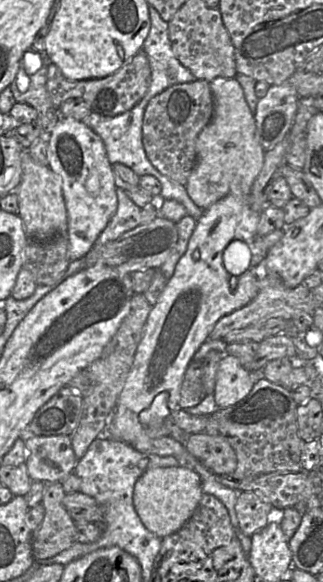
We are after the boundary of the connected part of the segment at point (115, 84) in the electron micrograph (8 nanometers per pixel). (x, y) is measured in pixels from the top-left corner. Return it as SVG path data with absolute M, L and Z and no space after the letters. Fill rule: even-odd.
M143 50L115 73L98 79L71 81L64 77L60 69L51 64L47 68L46 89L54 106L60 107L71 98L81 98L87 102L93 112L113 117L132 109L146 94L151 81L151 68Z

